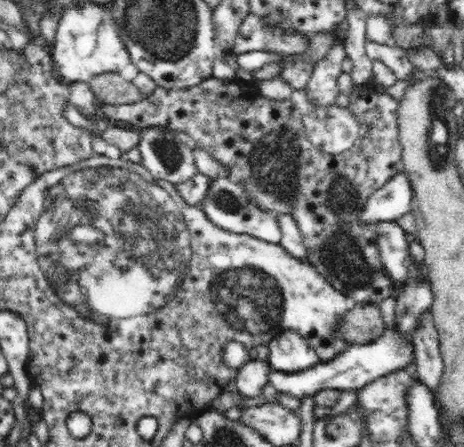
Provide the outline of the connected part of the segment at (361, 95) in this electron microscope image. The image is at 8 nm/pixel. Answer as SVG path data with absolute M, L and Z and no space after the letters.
M214 76L206 79L196 85L193 88L185 88L178 90L167 90L165 87L156 86L150 98L145 100L124 104L124 105L109 105L100 104L99 115L107 115L111 119L117 119L117 121L125 121L125 123L131 123L131 125L137 125L137 127L161 127L173 131L183 131L187 133L191 139L196 141L196 147L204 149L219 165L220 170L228 169L233 177L238 177L242 181L244 189L248 192L248 195L254 199L256 206L262 210L268 210L270 213L288 213L291 217L294 217L295 223L300 229L304 247L308 250L307 253L307 263L311 264L321 276L326 278L328 282L335 289L344 292L346 296L352 297L357 304L378 304L380 301L387 299L387 297L395 294L396 283L392 277L387 273L387 268L383 266L381 261L381 256L379 256L378 249L378 238L377 234L377 224L375 223L360 223L357 222L357 215L361 211L361 205L365 205L367 197L371 197L372 193L375 193L376 189L379 189L381 185L385 185L392 177L395 177L398 173L403 172L403 162L401 161L401 151L403 151L403 146L399 143L397 118L398 118L398 108L400 105L399 100L393 99L391 95L381 94L373 89L367 87L358 86L357 89L353 89L354 93L350 94L349 101L350 104L348 108L353 109L355 115L359 118L361 125L361 135L356 139L354 146L341 152L340 154L330 154L327 152L322 152L321 150L315 148L313 144L309 144L306 137L304 124L301 123L301 116L298 110L292 105L290 100L284 101L274 101L269 100L267 97L262 95L257 95L255 91L251 93L249 91L249 97L245 99L243 97L243 89L235 82L225 83L225 80L215 78Z

